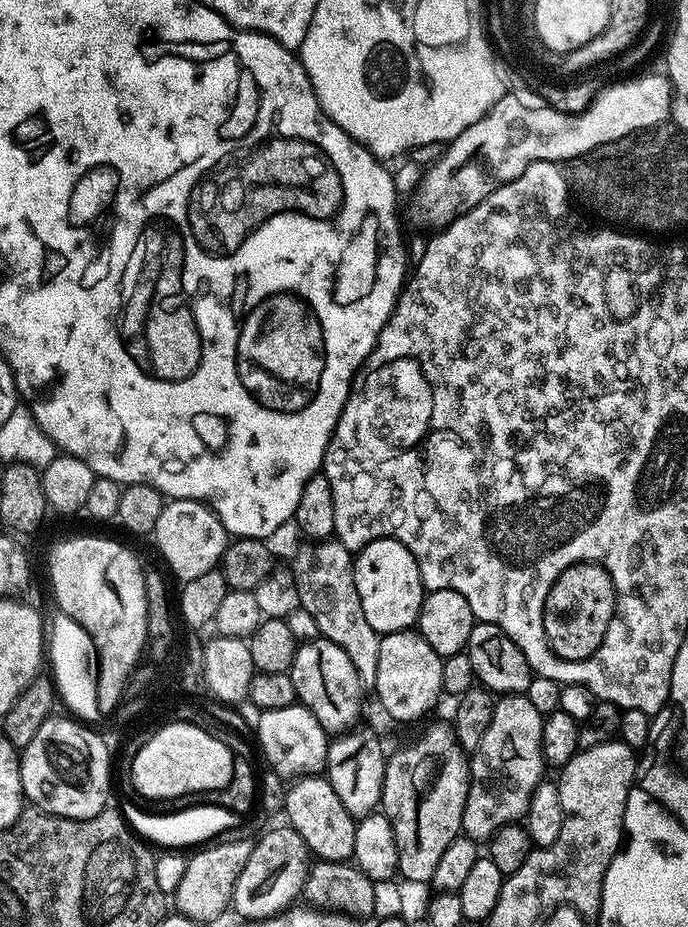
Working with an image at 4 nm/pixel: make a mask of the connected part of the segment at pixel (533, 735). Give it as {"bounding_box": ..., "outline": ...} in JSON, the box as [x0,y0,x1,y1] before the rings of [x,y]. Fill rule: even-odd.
{"bounding_box":[463,694,546,842],"outline":[[[504,694],[496,700],[486,734],[470,764],[470,783],[464,807],[463,835],[477,842],[487,841],[507,824],[523,821],[530,798],[545,779],[546,765],[542,754],[544,716],[524,694]]]}

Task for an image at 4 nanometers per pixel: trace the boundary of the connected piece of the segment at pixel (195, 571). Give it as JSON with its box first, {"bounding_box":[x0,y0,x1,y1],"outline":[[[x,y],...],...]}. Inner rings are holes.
{"bounding_box":[154,500,230,582],"outline":[[[172,500],[165,503],[154,533],[156,548],[168,568],[180,582],[193,580],[213,571],[219,565],[222,554],[228,549],[230,537],[216,513],[207,503],[198,500]]]}

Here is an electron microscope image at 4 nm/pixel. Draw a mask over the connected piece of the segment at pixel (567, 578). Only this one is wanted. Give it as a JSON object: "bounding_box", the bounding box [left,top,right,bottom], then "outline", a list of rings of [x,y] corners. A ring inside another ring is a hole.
{"bounding_box":[544,563,616,660],"outline":[[[603,563],[575,564],[553,582],[544,603],[544,629],[548,645],[562,660],[590,660],[602,646],[612,617],[616,615],[616,591]]]}

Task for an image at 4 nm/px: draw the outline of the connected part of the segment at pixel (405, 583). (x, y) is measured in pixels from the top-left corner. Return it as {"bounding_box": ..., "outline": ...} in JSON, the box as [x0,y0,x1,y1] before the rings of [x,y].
{"bounding_box":[352,540,426,632],"outline":[[[375,540],[360,552],[355,553],[352,569],[352,581],[358,590],[362,602],[362,614],[375,632],[403,632],[411,629],[420,619],[420,607],[426,595],[426,589],[418,562],[406,546],[397,540]]]}

